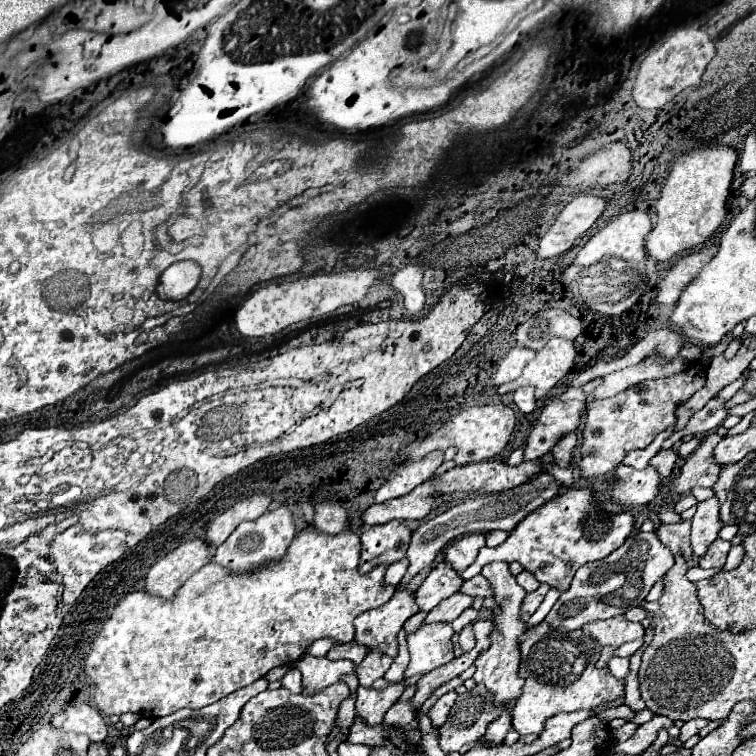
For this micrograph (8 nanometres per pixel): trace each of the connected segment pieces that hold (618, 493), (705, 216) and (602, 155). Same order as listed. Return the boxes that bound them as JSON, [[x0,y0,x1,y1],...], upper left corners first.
[[612,464,660,506],[644,146,736,262],[560,142,630,188]]

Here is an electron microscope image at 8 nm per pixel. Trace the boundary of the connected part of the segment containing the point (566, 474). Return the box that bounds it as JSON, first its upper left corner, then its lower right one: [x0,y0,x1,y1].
[544,464,576,488]

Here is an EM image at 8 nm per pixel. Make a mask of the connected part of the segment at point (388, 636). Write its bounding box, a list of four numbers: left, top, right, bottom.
[354,590,418,658]

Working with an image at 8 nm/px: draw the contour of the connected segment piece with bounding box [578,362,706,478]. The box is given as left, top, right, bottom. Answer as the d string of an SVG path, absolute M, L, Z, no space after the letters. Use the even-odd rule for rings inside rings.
M698 362L690 364L692 370L686 370L676 376L660 380L644 380L636 386L626 388L608 400L588 398L584 442L580 448L580 472L584 478L602 478L610 474L626 456L626 452L636 448L646 448L654 436L676 422L676 406L688 400L696 390L702 388L702 378L706 382L706 368Z

